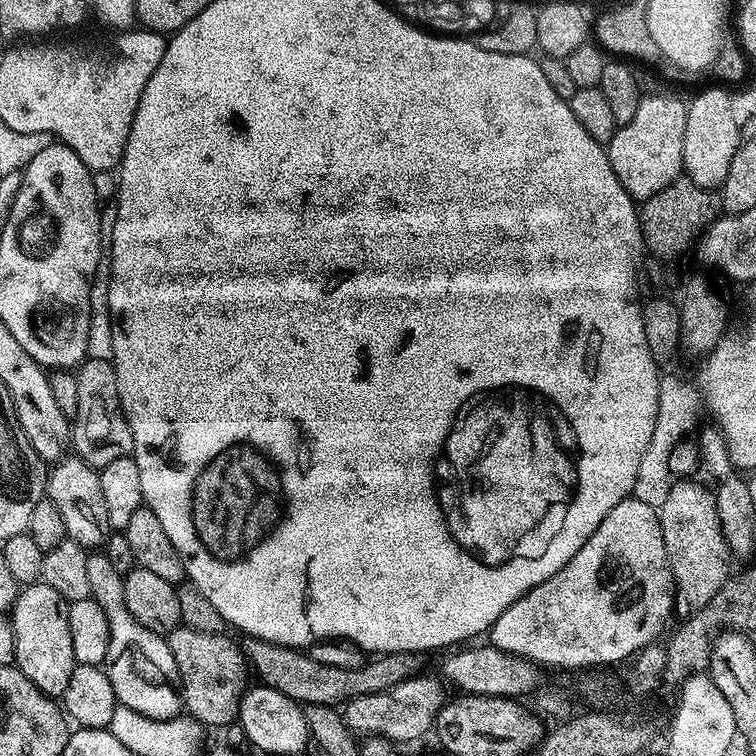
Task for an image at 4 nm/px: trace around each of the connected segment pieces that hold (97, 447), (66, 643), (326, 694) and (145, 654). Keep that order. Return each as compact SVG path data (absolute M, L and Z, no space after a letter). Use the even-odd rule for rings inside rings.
M88 356L74 372L78 386L78 408L70 424L70 448L75 455L97 470L110 466L114 458L129 455L132 431L120 405L116 367L112 361Z
M42 582L21 587L10 609L10 619L14 630L15 667L20 669L30 682L45 695L60 698L70 682L70 674L76 669L74 642L70 642L70 622L68 621L69 601L50 590Z
M244 636L242 651L249 669L263 687L278 690L302 706L308 703L338 706L354 696L390 690L398 686L398 682L406 682L417 671L417 657L410 652L385 652L369 659L358 670L341 670L338 666L314 662L307 651L266 642L257 636Z
M103 551L88 552L86 571L90 581L90 597L98 602L98 606L102 606L111 626L110 646L102 667L110 678L110 686L114 686L117 701L123 707L138 710L138 714L146 714L155 720L177 719L182 712L180 675L167 639L146 630L146 626L142 626L142 622L138 622L134 614L126 610L124 576L114 570L113 563L104 556Z

